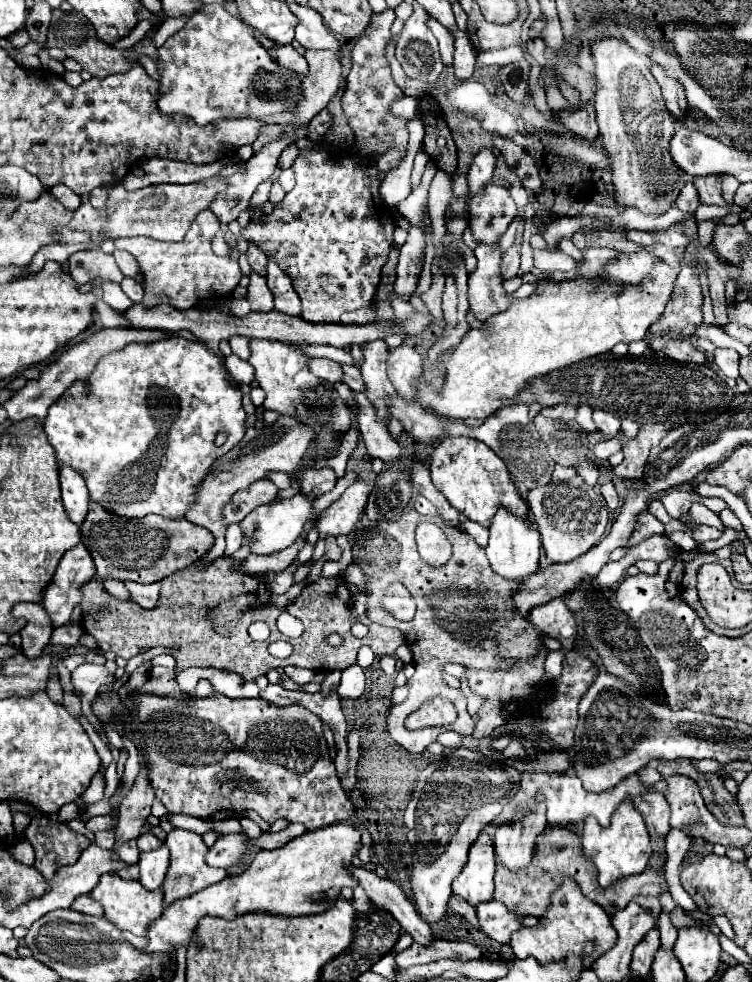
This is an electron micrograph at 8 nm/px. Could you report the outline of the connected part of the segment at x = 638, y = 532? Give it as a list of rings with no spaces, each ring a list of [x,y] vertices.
[[[641,513],[638,525],[636,525],[636,529],[634,529],[634,533],[632,533],[626,549],[630,549],[632,545],[636,545],[638,541],[644,541],[644,539],[648,539],[652,535],[658,535],[658,533],[664,533],[664,525],[652,513]]]

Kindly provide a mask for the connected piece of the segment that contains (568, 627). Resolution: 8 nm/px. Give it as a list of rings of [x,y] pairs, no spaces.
[[[552,599],[546,605],[534,607],[530,611],[530,621],[548,637],[558,639],[564,649],[574,647],[578,625],[572,617],[572,611],[566,607],[564,599]]]

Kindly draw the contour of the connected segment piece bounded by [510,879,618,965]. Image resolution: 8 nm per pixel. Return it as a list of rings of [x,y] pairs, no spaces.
[[[564,879],[562,887],[558,887],[552,893],[550,905],[546,913],[540,917],[540,923],[532,929],[514,931],[510,947],[518,959],[534,957],[540,965],[546,965],[546,963],[562,961],[566,953],[582,953],[582,943],[586,941],[596,941],[596,955],[600,957],[616,945],[618,935],[606,911],[598,903],[586,899],[580,887],[572,879]]]

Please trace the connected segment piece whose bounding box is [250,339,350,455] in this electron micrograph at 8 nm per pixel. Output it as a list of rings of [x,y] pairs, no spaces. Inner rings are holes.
[[[250,339],[250,349],[252,349],[250,365],[256,369],[256,381],[260,389],[266,393],[264,409],[278,411],[280,415],[298,415],[298,419],[306,419],[306,423],[314,423],[314,427],[320,423],[318,439],[314,439],[320,441],[316,443],[316,449],[320,455],[326,455],[326,451],[334,451],[340,443],[338,437],[350,429],[350,409],[342,399],[338,399],[334,387],[326,385],[322,379],[314,377],[308,371],[306,367],[308,357],[294,345]],[[318,391],[330,391],[330,393],[318,393]]]

